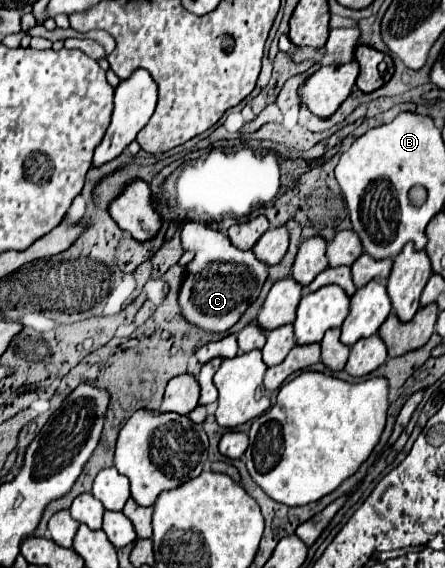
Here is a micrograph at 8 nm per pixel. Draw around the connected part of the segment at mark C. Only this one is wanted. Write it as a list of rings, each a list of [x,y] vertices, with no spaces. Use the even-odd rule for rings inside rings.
[[[187,223],[181,231],[185,251],[195,251],[195,259],[187,265],[187,275],[181,285],[181,313],[201,329],[223,333],[233,327],[245,309],[259,297],[267,279],[267,265],[257,261],[253,251],[241,251],[231,245],[229,237],[205,227],[203,223]]]

